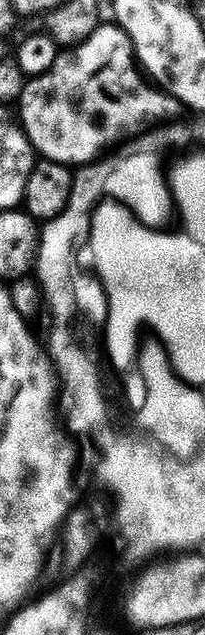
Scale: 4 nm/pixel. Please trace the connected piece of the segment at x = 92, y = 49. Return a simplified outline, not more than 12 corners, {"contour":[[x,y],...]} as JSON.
{"contour":[[100,24],[28,77],[18,121],[79,167],[179,118]]}

